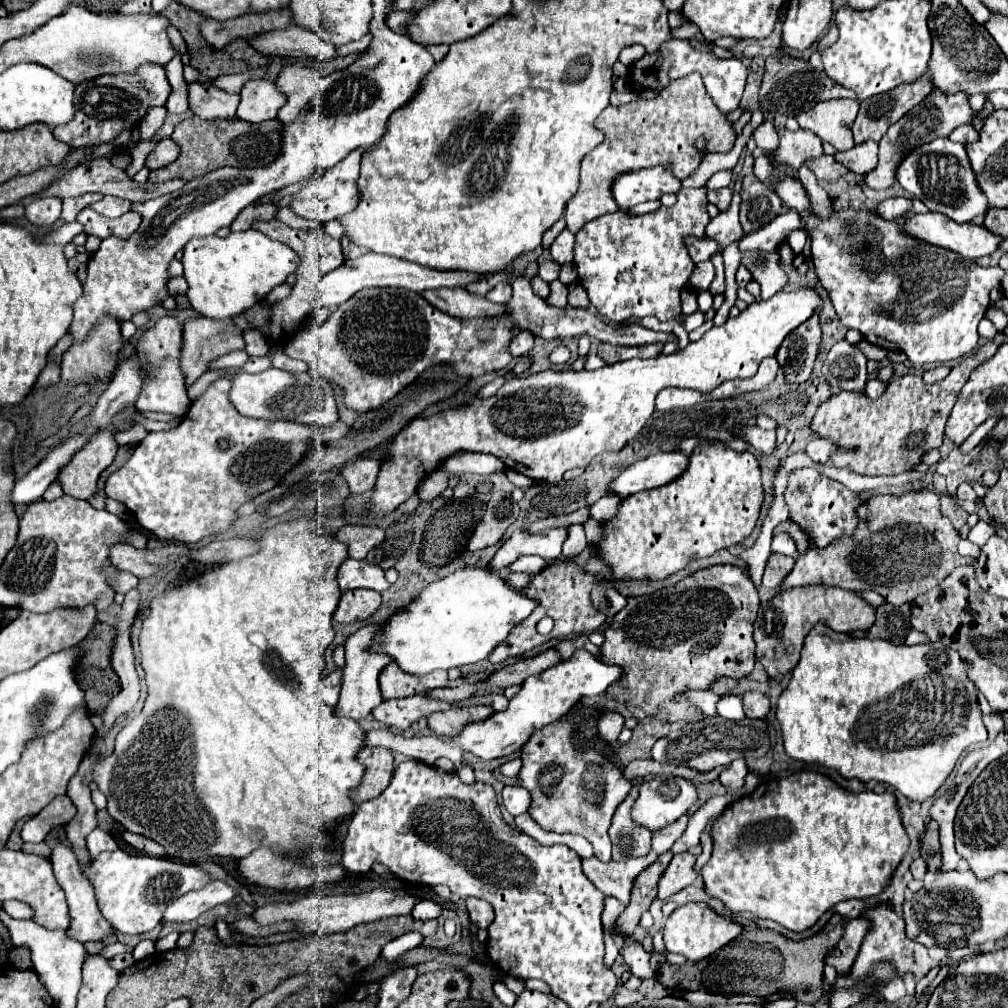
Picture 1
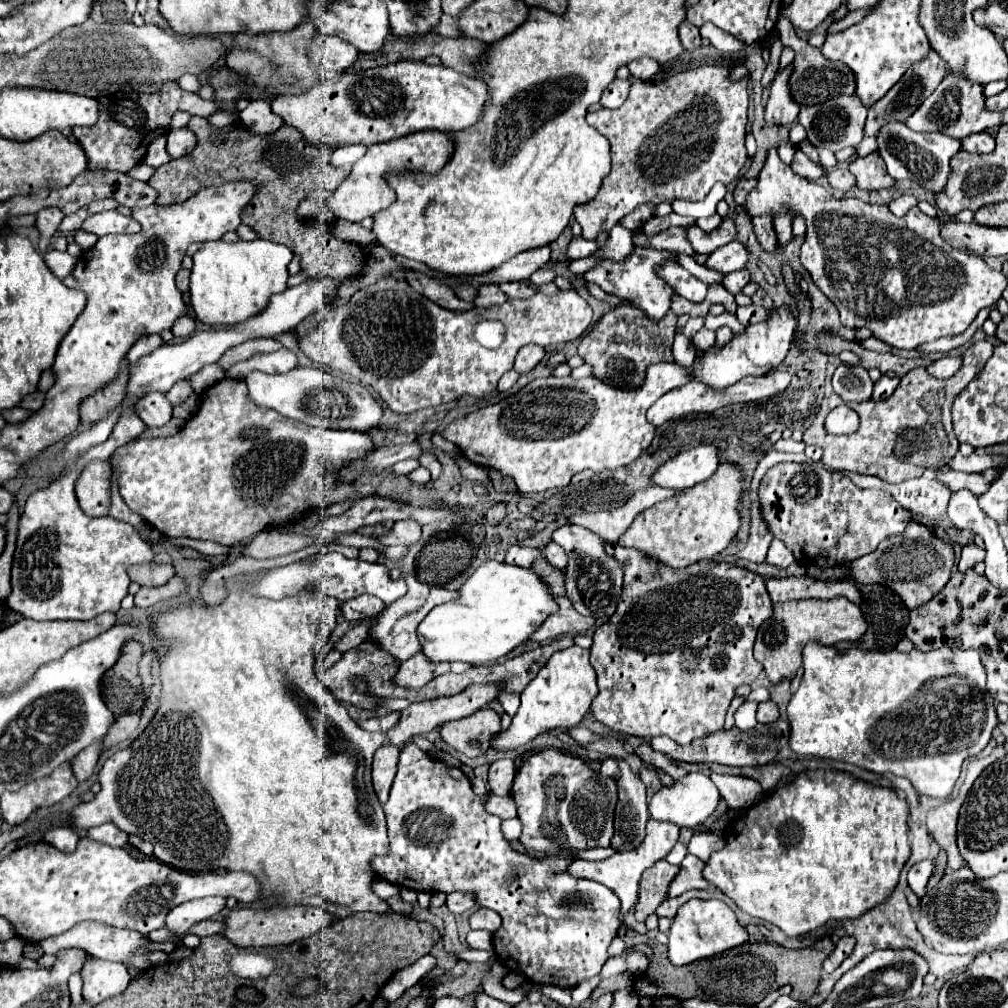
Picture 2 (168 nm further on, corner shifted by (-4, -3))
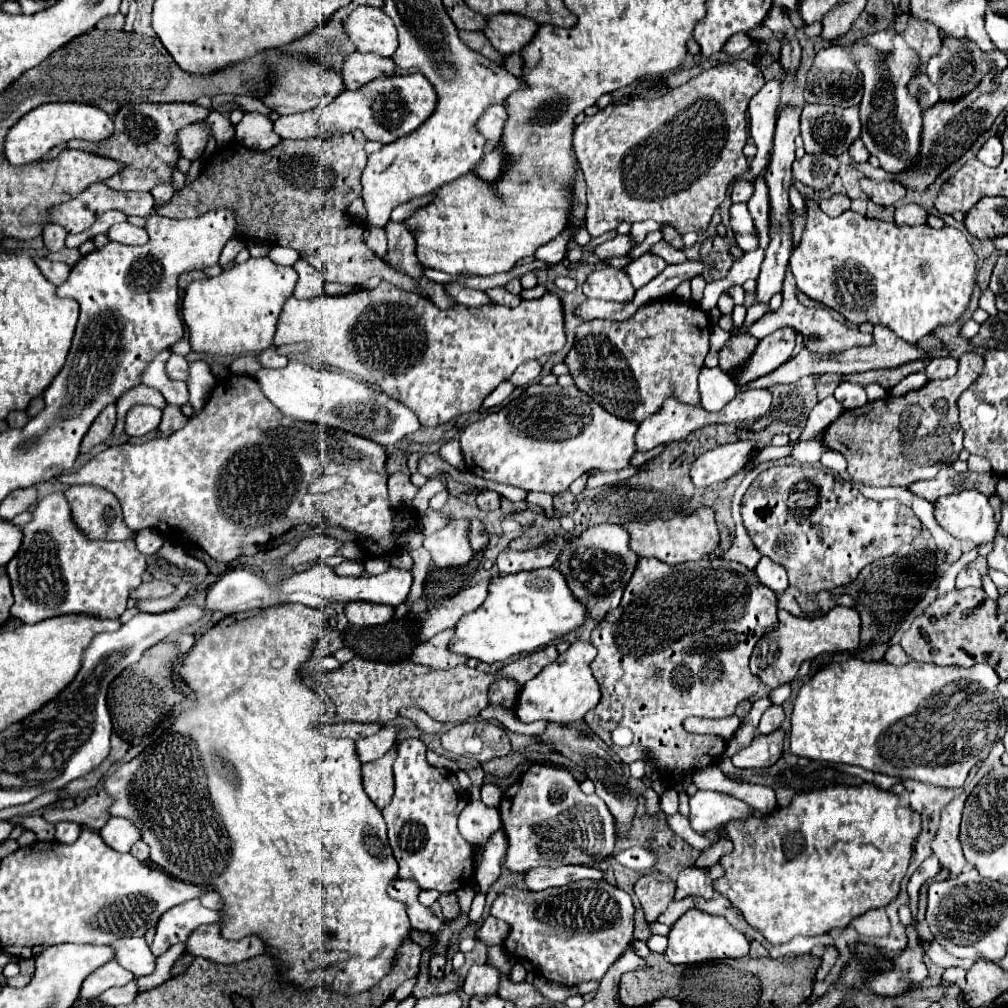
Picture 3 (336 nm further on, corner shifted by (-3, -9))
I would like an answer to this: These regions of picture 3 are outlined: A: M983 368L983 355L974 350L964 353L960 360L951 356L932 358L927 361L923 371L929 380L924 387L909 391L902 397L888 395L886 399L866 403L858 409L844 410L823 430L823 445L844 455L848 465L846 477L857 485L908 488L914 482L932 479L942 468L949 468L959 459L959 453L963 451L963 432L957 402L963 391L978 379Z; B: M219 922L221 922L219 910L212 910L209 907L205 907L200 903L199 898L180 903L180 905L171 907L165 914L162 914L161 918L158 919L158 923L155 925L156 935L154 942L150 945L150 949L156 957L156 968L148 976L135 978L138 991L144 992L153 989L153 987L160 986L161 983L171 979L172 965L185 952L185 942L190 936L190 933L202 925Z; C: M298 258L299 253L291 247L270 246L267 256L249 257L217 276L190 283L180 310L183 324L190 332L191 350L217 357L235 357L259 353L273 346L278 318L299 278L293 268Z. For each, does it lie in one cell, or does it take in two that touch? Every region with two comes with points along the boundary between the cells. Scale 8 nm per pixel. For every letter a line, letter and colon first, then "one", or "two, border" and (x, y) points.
A: two, border (959, 360), (957, 371), (952, 376), (929, 380)
B: two, border (184, 942), (172, 944), (156, 958)
C: two, border (266, 256), (278, 264), (292, 266)

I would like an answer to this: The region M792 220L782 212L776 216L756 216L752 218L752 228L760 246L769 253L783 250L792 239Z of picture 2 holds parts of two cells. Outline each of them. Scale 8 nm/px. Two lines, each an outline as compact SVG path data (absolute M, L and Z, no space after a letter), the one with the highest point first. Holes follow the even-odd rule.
M782 212L772 216L774 221L774 229L777 232L777 237L779 239L779 248L783 250L785 246L788 245L789 241L792 239L792 220L788 214Z
M763 215L752 218L752 228L760 246L769 253L775 253L779 248L779 239L774 229L772 216Z

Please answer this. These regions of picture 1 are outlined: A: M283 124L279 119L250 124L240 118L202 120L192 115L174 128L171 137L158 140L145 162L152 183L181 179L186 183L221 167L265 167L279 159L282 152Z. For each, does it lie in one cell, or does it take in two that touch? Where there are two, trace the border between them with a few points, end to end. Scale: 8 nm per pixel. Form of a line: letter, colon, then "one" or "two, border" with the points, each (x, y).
A: two, border (169, 137), (179, 147), (179, 156), (167, 165), (149, 170)

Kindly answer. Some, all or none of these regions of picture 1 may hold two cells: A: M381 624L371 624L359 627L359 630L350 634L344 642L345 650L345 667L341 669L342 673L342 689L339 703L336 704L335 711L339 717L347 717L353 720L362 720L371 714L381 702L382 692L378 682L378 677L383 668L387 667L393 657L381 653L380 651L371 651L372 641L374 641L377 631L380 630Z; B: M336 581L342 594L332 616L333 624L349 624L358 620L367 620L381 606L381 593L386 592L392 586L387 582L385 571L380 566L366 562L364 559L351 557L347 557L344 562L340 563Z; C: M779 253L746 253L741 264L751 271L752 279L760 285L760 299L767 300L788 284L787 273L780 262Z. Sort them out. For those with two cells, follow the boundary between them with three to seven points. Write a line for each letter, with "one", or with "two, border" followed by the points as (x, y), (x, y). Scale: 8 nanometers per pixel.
A: one
B: two, border (341, 592), (346, 589), (363, 587), (374, 589), (380, 593)
C: one

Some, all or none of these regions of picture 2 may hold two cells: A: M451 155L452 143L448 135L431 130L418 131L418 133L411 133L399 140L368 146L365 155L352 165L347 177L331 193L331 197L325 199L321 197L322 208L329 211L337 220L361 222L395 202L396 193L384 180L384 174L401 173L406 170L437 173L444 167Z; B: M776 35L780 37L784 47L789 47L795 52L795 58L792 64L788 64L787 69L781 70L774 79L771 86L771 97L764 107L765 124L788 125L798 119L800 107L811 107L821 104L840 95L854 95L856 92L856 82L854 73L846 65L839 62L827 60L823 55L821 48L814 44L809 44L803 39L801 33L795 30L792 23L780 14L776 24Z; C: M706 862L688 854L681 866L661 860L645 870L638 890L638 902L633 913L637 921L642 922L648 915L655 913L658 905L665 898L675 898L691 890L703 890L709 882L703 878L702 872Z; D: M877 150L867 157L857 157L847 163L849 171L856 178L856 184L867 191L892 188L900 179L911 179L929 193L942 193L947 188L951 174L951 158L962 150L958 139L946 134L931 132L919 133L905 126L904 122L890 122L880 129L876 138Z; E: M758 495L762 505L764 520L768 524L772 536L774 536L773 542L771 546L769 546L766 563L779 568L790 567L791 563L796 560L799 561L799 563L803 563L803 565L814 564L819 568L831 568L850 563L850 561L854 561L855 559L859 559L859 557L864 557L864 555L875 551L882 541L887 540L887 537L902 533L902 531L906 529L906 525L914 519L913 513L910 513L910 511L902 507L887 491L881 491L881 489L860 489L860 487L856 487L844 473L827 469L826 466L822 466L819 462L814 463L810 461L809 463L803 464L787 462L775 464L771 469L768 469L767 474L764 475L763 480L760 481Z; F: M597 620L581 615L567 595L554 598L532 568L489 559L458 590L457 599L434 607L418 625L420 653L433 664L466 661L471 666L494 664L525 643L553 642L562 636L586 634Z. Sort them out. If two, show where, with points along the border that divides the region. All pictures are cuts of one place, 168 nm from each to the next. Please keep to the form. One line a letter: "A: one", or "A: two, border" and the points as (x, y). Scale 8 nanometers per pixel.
A: one
B: two, border (792, 64), (791, 72), (787, 79), (787, 86), (791, 98), (800, 106)
C: two, border (680, 866), (668, 885), (666, 893), (668, 897)
D: two, border (877, 149), (877, 154), (882, 159), (887, 173), (897, 182)
E: two, border (774, 538), (776, 537), (781, 540), (796, 559)
F: two, border (554, 598), (557, 610), (551, 613), (525, 642)

